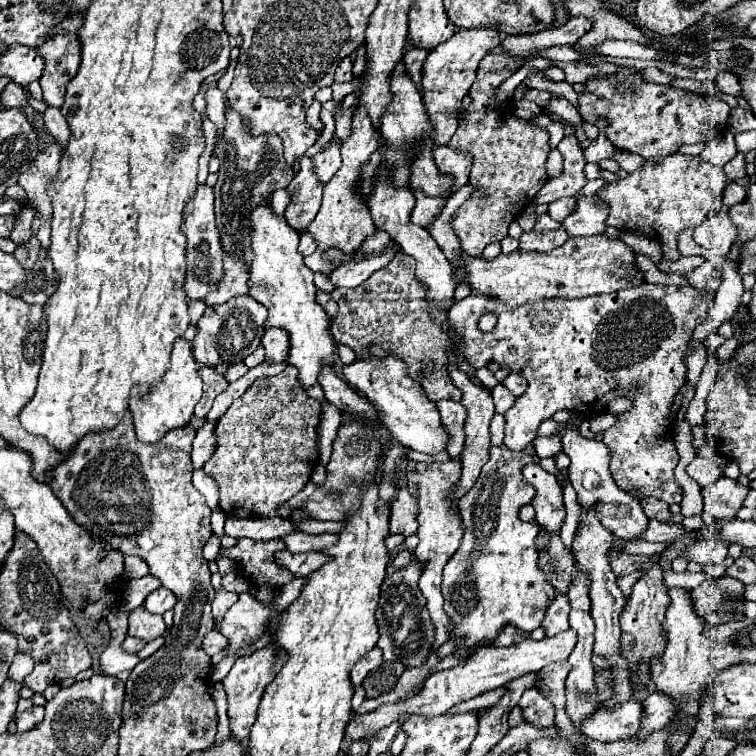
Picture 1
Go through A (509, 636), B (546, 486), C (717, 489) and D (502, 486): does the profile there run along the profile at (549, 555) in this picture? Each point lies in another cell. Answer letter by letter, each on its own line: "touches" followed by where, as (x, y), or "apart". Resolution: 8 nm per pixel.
A: apart
B: touches (546, 531)
C: apart
D: touches (538, 558)

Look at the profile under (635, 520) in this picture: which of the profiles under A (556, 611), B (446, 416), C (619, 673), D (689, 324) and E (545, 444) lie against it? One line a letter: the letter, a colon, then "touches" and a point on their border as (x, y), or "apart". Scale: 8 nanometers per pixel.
A: apart
B: apart
C: touches (599, 520)
D: touches (613, 475)
E: touches (553, 433)

